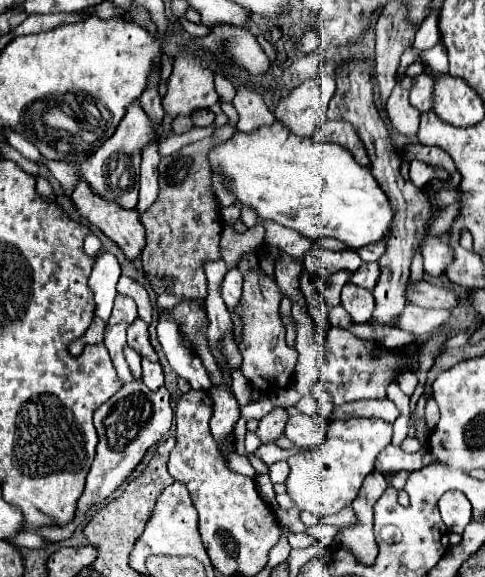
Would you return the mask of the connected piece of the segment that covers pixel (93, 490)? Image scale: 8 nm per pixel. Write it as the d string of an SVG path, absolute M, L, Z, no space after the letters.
M142 382L124 384L108 402L104 402L102 408L94 412L94 426L98 430L100 442L96 446L96 458L86 478L86 490L78 500L76 518L66 526L40 528L38 534L42 534L50 542L60 542L64 538L70 538L76 526L84 520L86 510L108 498L130 476L130 472L138 466L146 450L152 444L160 442L160 438L170 430L172 420L174 420L174 412L170 408L170 392L166 388L150 390Z

